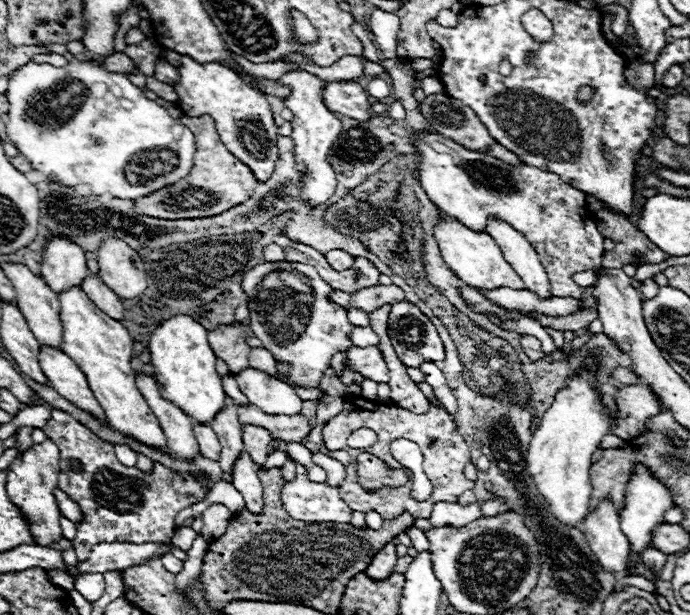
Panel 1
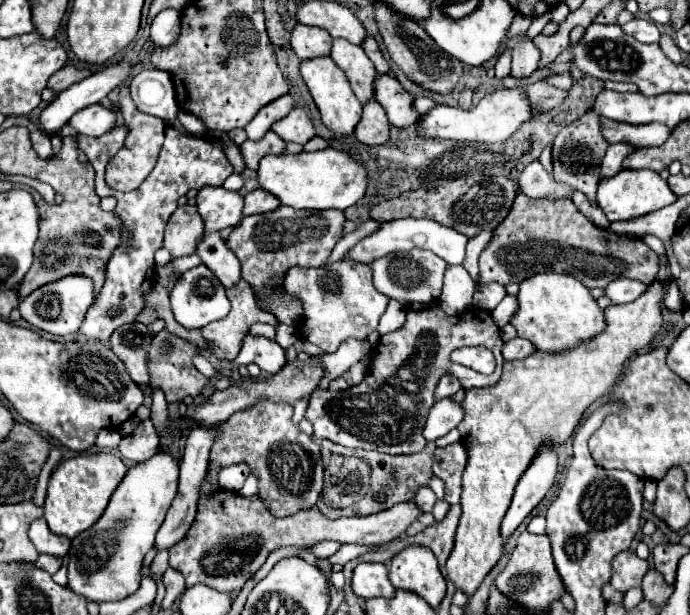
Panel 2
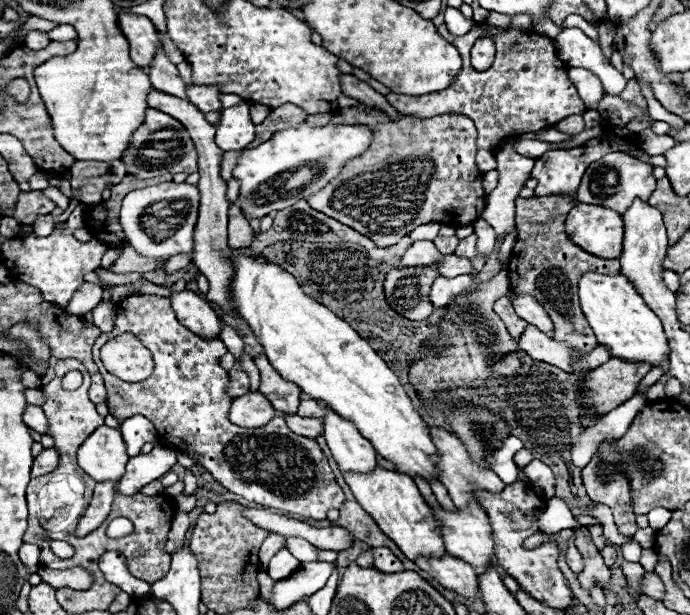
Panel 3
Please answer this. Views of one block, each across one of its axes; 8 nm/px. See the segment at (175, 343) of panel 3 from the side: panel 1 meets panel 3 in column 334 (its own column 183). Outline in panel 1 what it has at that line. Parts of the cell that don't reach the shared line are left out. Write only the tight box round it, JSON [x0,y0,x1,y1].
[42,408,206,558]

